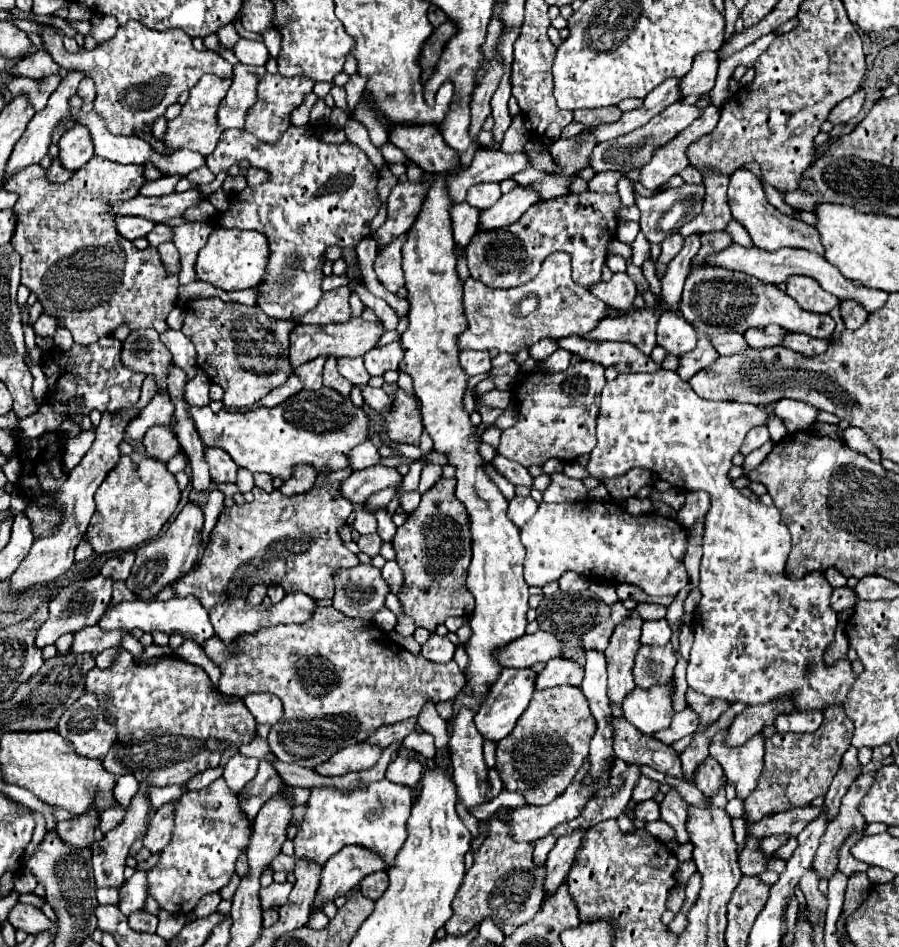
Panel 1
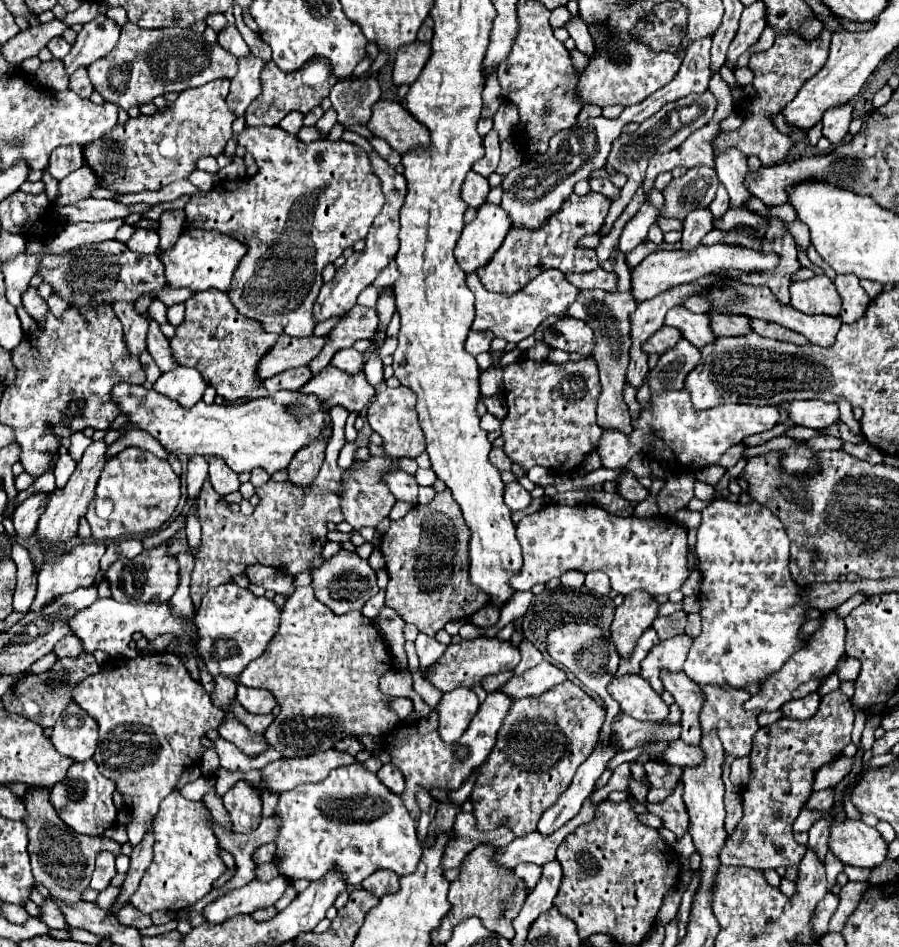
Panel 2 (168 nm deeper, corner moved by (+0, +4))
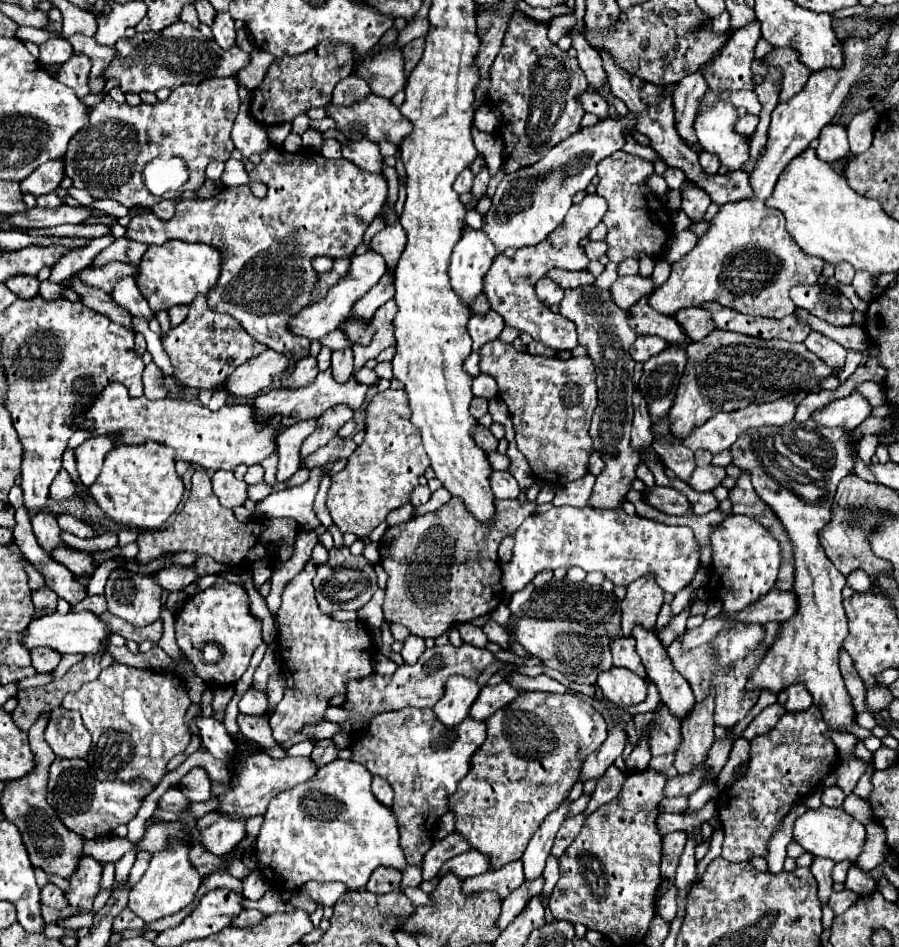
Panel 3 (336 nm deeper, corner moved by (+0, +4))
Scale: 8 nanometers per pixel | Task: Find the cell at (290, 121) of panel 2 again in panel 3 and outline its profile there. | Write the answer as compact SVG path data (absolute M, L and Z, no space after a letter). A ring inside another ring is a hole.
M280 122L280 124L274 124L268 128L268 138L276 146L280 146L288 134L290 134L290 122Z

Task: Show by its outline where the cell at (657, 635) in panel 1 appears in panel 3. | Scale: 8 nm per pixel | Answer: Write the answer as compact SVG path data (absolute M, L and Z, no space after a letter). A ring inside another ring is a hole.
M616 638L616 640L612 640L610 642L610 652L612 652L612 660L614 660L616 666L624 666L624 668L632 670L634 674L646 678L640 656L634 650L634 638Z

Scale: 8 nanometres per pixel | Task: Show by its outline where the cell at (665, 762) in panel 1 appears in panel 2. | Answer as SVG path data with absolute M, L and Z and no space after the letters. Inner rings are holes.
M682 780L678 782L678 786L674 788L674 792L664 800L664 802L658 802L658 804L646 804L648 812L654 812L662 818L662 824L666 828L670 828L678 838L686 832L688 828L688 812L686 812L686 806L684 806L684 800L682 800L682 792L684 792L684 784Z

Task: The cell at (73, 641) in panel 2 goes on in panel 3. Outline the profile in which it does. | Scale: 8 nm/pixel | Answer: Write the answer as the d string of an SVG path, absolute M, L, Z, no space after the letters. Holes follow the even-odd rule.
M34 648L34 650L30 650L30 658L32 658L32 666L38 674L52 672L60 662L60 654L50 648Z

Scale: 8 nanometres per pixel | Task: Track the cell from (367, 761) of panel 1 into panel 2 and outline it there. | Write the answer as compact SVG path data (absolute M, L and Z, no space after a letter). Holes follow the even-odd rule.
M332 748L328 752L318 752L306 758L290 758L290 760L280 758L262 768L262 778L268 790L286 792L300 784L320 782L330 774L330 770L354 762L356 758L350 756L348 752L338 752Z

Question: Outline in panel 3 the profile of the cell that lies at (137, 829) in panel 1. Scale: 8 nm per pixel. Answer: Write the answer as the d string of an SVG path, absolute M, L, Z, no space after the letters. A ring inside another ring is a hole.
M84 856L84 860L78 862L78 868L74 870L74 876L68 880L68 890L64 890L64 896L70 906L76 906L82 914L92 910L92 900L98 894L102 876L102 864L96 862L90 856Z

